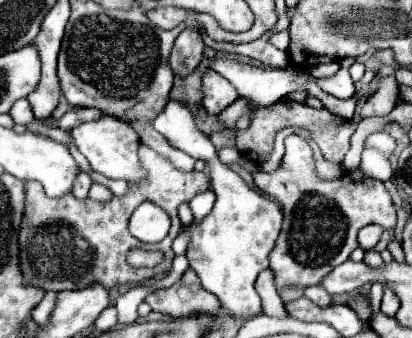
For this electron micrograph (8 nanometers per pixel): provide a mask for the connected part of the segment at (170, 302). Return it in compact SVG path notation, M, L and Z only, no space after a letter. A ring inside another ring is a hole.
M187 268L183 278L165 290L151 292L145 302L161 314L171 318L185 318L191 314L217 314L221 310L219 300L207 292L193 268Z

